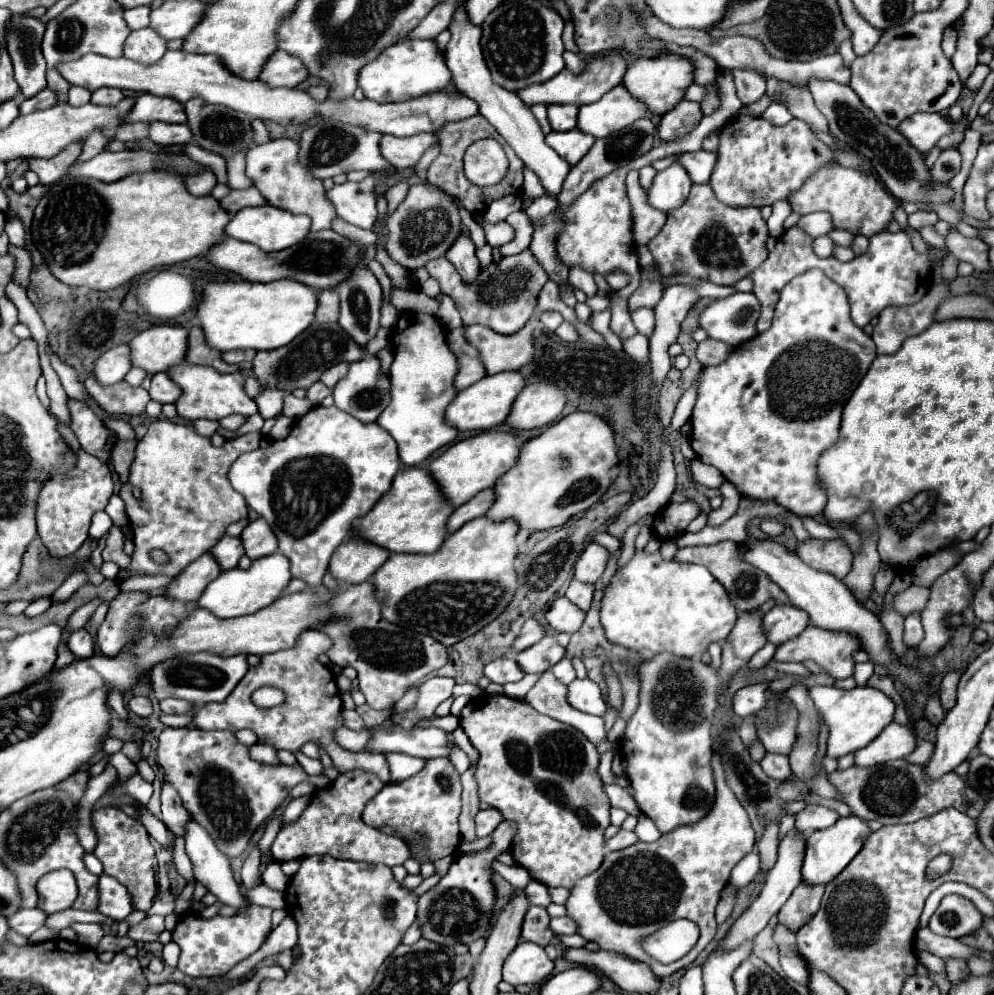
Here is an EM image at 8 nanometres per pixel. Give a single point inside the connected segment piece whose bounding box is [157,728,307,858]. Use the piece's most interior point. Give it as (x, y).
(213, 772)

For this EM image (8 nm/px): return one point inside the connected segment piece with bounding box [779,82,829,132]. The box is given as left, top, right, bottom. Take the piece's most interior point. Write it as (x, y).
(798, 100)

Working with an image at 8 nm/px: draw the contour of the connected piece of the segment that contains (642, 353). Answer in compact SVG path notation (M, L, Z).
M635 334L627 340L623 340L623 350L635 358L639 364L645 364L649 360L649 340L643 334Z

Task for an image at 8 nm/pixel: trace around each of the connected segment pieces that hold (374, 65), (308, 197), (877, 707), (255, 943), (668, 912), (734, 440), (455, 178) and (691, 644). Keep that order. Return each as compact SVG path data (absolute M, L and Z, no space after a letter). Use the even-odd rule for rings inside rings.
M403 40L387 50L373 62L369 62L359 74L359 88L363 88L365 98L377 102L401 102L417 98L429 92L445 90L453 84L449 68L445 66L445 56L437 48L435 40Z
M289 138L269 140L267 144L253 146L247 154L245 174L251 178L253 186L267 198L267 202L275 208L289 210L291 214L307 214L311 218L311 232L319 232L331 228L331 220L335 218L335 208L327 200L327 192L319 178L313 178L301 162L297 162L299 142Z
M813 686L809 688L809 696L815 702L827 726L829 736L827 736L825 756L831 756L831 758L841 758L845 754L865 748L873 738L881 734L881 730L893 720L893 714L895 714L895 702L877 688L841 690L835 686Z
M251 904L243 914L237 916L213 916L213 918L201 918L197 914L183 914L179 916L179 922L173 930L173 942L181 948L179 958L179 970L193 978L213 978L227 974L235 964L249 958L253 952L261 948L261 944L267 940L272 925L271 908Z
M715 744L713 752L711 766L717 792L709 814L693 826L681 826L663 834L657 842L635 842L625 850L609 852L593 874L581 878L577 886L571 888L571 896L565 902L567 916L577 922L577 934L599 944L601 950L619 952L633 960L639 954L639 960L647 962L657 978L665 978L679 968L689 966L713 940L717 932L715 906L719 892L725 882L729 882L735 864L747 856L755 844L755 832L753 828L749 830L749 816L725 784L725 770L721 770L721 744ZM679 918L693 920L701 928L699 942L689 954L677 962L661 964L641 952L641 938L647 938L661 926Z
M813 268L805 274L799 274L781 291L779 302L775 307L772 325L767 332L757 334L753 340L733 348L727 360L715 364L715 366L705 366L701 370L699 382L697 382L697 402L695 402L695 408L693 408L693 414L691 414L691 426L693 426L693 430L691 430L691 438L693 438L691 448L697 454L697 460L701 460L703 464L715 466L739 490L739 494L743 498L761 500L761 502L765 502L765 500L775 502L775 504L783 506L787 512L791 512L795 516L821 514L823 508L825 508L827 496L825 496L825 492L821 490L821 486L817 482L817 458L821 456L821 452L825 452L829 446L833 446L837 442L843 406L849 400L849 396L853 394L853 390L857 388L857 384L861 382L861 378L865 376L865 372L869 370L875 356L877 356L877 352L875 352L875 342L871 340L871 336L867 336L849 318L849 304L847 304L845 290L841 290L841 286L837 286L833 280L829 280L817 268ZM807 342L813 342L813 348L795 348L795 346L803 346Z
M477 114L477 116L473 116L473 118L457 120L457 122L445 122L445 124L435 132L435 136L439 138L439 148L441 148L441 150L439 150L439 156L431 162L431 166L429 166L429 170L427 170L427 180L429 180L431 184L439 186L441 190L445 190L449 196L457 198L471 214L483 214L483 212L489 208L489 204L491 204L493 200L501 198L501 196L521 194L521 186L523 186L523 162L517 158L517 154L511 150L511 146L501 138L501 134L499 134L481 114ZM481 136L495 138L495 140L503 146L503 150L505 150L505 154L507 154L507 158L509 158L509 170L507 170L505 178L503 178L497 186L473 186L473 184L465 178L465 174L463 174L463 154L465 154L465 150L467 150L473 142L481 140Z
M635 552L631 562L613 576L601 608L607 640L635 652L671 652L683 658L699 658L711 642L723 642L735 620L735 606L705 566L665 562L659 552Z

